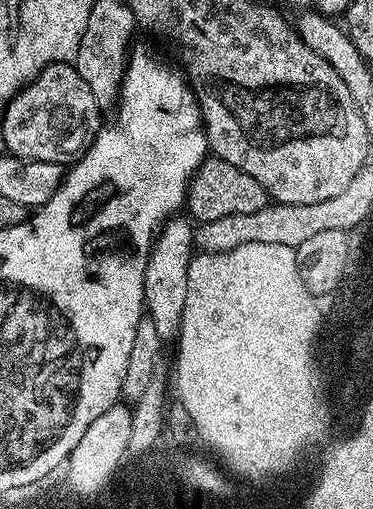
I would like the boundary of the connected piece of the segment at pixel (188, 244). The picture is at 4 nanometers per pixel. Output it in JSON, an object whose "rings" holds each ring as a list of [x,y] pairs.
{"rings":[[[175,215],[158,230],[148,255],[148,263],[144,267],[144,309],[148,320],[154,324],[163,339],[177,338],[178,330],[182,328],[182,312],[184,298],[188,295],[188,267],[193,245],[194,229],[191,222],[185,216]]]}

